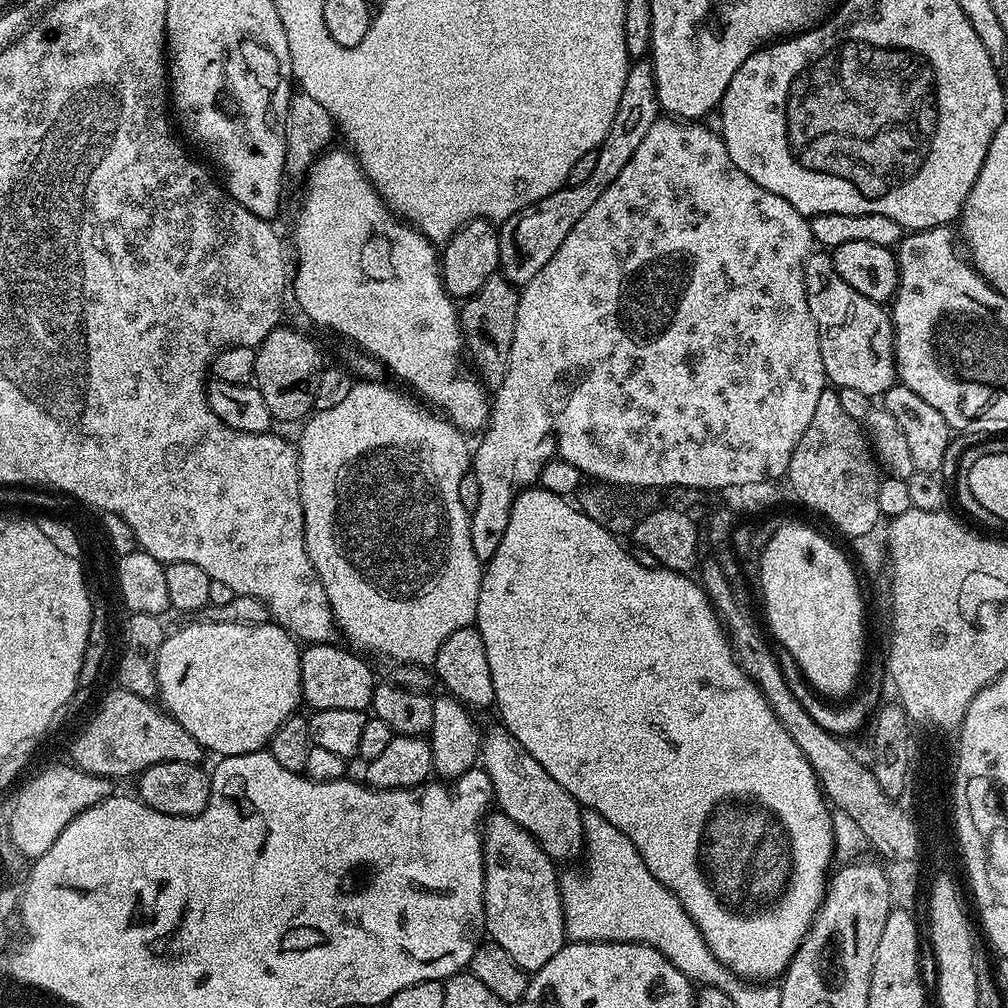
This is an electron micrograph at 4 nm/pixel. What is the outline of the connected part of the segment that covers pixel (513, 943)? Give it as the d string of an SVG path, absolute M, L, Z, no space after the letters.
M496 810L483 821L482 839L484 842L484 927L491 943L502 946L510 958L529 974L536 972L566 942L564 934L564 907L560 897L560 876L556 872L557 865L548 856L539 842L529 834L518 822L514 822L505 812Z

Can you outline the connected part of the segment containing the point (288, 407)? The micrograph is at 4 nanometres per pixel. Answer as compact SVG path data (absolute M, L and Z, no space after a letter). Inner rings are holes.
M276 327L256 348L254 383L266 406L270 406L270 414L277 421L303 421L316 407L318 382L324 373L326 361L319 346L306 333L284 327Z

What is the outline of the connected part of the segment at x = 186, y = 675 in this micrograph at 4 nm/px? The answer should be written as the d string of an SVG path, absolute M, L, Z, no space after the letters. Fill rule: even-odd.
M203 622L204 624L188 624L180 628L176 633L165 635L162 646L158 650L156 659L156 691L158 700L166 709L168 715L175 718L190 734L194 734L197 742L209 753L217 752L215 755L220 758L237 756L247 752L259 752L267 749L268 741L272 739L278 726L286 722L286 718L297 715L302 704L302 670L300 669L301 645L296 637L291 636L286 629L281 628L275 622L269 622L262 626L242 626L235 622Z

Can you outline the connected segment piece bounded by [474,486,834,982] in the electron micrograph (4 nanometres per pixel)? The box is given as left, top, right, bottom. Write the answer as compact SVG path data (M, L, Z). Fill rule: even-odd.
M539 486L525 488L523 492L516 495L516 501L512 503L510 510L510 523L506 526L506 534L502 538L502 546L498 546L494 558L490 558L484 568L484 577L478 590L478 610L474 625L482 634L482 642L486 642L486 659L490 661L490 674L494 678L494 694L496 695L494 708L500 711L499 723L508 729L510 735L518 738L518 742L523 748L536 759L538 766L542 766L542 770L546 770L546 774L550 774L550 778L554 778L554 782L558 782L558 786L565 788L580 803L581 809L602 814L602 818L606 818L606 822L610 822L610 826L618 826L618 830L622 830L622 834L626 834L626 838L630 838L630 842L634 842L634 846L638 850L638 854L642 854L642 862L646 862L650 874L654 874L654 878L658 878L658 882L662 882L662 886L669 888L678 898L678 902L682 902L686 914L690 914L690 918L698 926L706 946L710 946L714 958L718 958L720 964L725 964L734 975L745 982L775 981L787 972L788 963L794 958L798 946L804 941L808 927L816 917L816 909L824 901L824 894L830 879L830 869L833 867L832 812L826 803L820 781L816 779L810 762L803 756L802 750L795 744L794 739L783 728L782 722L778 720L774 710L767 704L759 687L740 668L740 664L736 660L736 653L732 651L732 641L728 639L726 629L720 623L720 617L716 615L716 609L708 601L708 596L704 593L703 588L691 575L672 572L669 568L643 568L637 562L635 555L631 551L627 552L616 540L619 539L613 533L607 532L601 524L594 522L594 518L590 518L571 499L558 494L550 494L550 490Z

